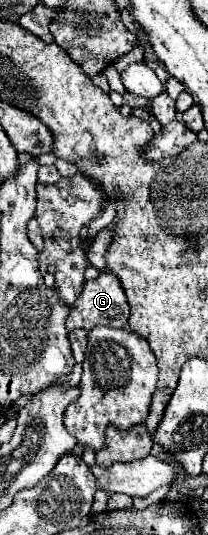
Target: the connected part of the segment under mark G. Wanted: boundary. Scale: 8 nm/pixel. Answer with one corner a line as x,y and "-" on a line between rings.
98,274
94,280
86,280
76,306
72,306
66,328
86,328
92,330
94,326
110,326
122,328
128,322
130,306
126,302
126,294
120,286
120,280
110,274

